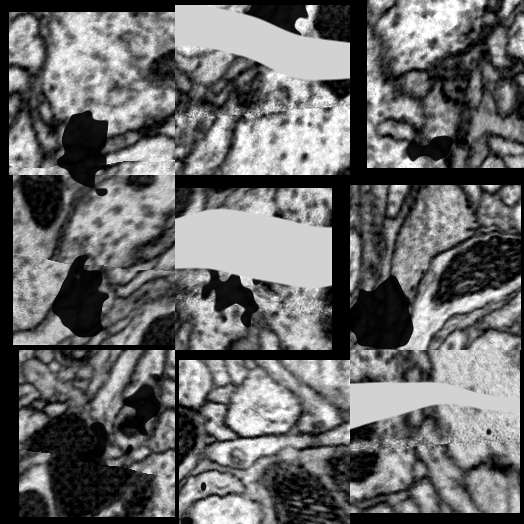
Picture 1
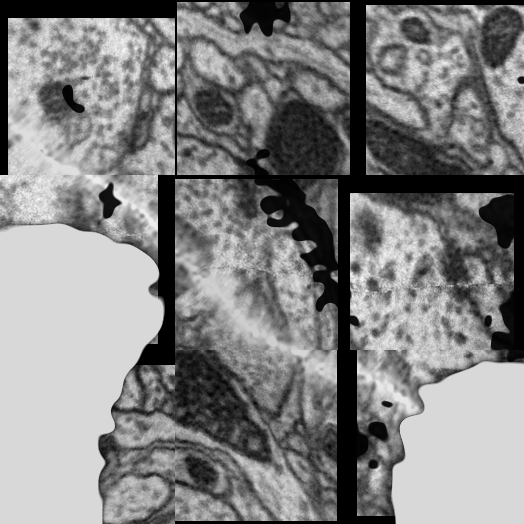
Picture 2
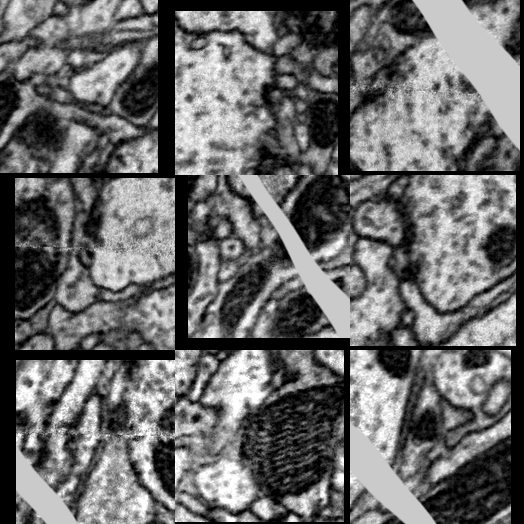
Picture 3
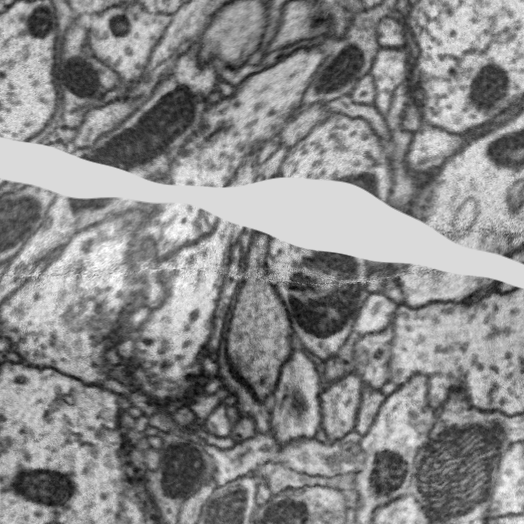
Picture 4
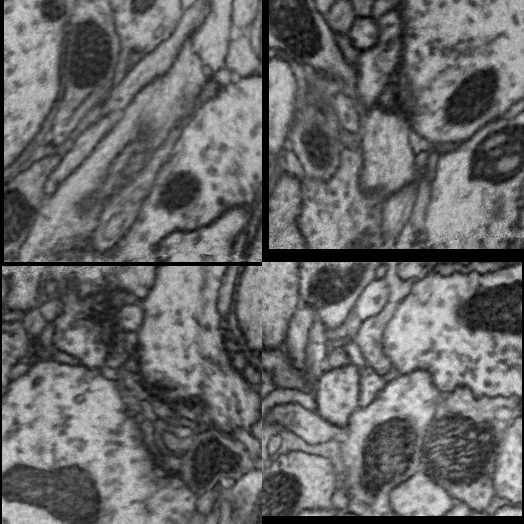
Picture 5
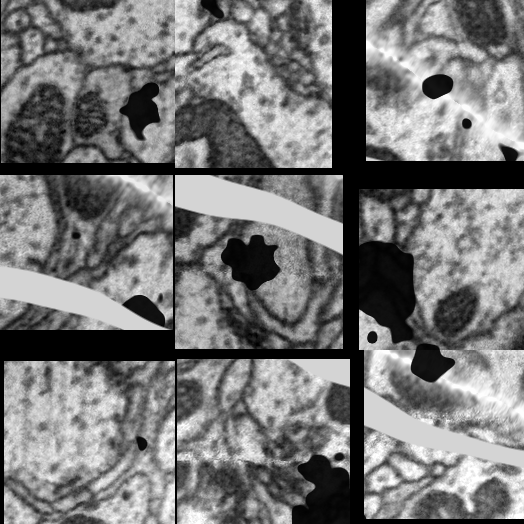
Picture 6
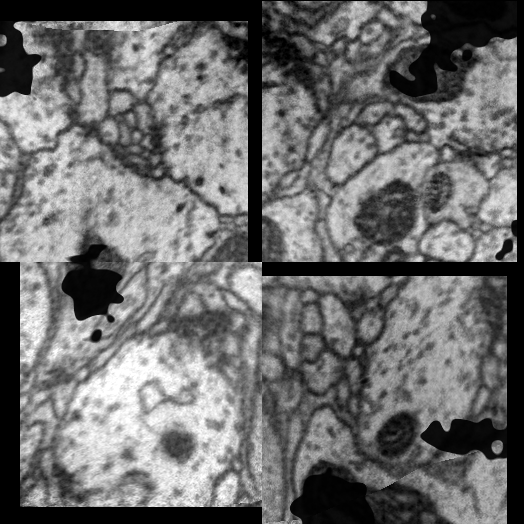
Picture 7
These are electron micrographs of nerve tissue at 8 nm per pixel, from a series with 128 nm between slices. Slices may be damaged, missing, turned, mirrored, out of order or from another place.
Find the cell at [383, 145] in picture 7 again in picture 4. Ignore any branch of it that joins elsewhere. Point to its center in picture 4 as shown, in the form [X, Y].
[372, 401]

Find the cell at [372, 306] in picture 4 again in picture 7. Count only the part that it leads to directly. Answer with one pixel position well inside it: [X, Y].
[372, 32]

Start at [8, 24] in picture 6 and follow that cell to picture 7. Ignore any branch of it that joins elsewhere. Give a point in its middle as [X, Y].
[374, 113]

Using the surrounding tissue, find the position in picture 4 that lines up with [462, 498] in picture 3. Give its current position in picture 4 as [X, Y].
[130, 145]

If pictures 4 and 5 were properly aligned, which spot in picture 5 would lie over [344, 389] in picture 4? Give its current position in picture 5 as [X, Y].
[344, 367]

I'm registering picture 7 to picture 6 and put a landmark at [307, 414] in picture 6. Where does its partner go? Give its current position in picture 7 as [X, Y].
[123, 458]

